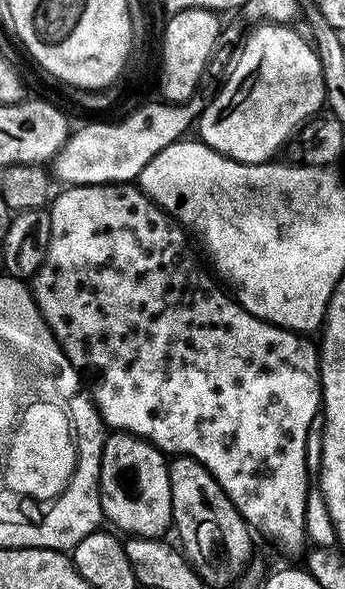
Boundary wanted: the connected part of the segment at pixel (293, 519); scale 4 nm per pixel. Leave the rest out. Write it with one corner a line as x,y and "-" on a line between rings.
95,183
89,187
73,187
71,185
63,188
64,192
57,194
51,200
50,206
47,208
50,217
50,249
48,250
46,261
42,269
30,280
32,296
36,298
42,317
48,322
48,327
56,334
56,340
60,342
61,349
66,353
66,357
75,366
77,371
86,380
87,390
90,392
92,402
96,404
98,413
102,417
105,428
112,431
129,431
132,435
137,435
140,439
145,439
148,443
153,443
159,451
164,452
165,456
175,457
178,455
188,455
194,461
198,461
202,465
206,465
206,469
210,469
210,473
218,481
218,485
222,485
222,489
226,493
226,497
230,497
230,501
238,509
238,513
243,517
245,523
253,532
265,535
278,550
284,555
300,555
303,556
306,551
304,547
304,514
308,511
308,434
312,431
312,422
317,422
318,416
322,411
322,400
320,397
320,352
315,342
311,343
307,334
299,331
287,331
285,327
279,327
273,323
267,323
264,319
254,317
254,313
250,313
244,306
236,302
235,298
213,276
210,274
209,268
200,264
198,256
192,252
192,247
188,244
190,235
185,228
181,227
168,212
161,209
156,203
153,203
139,186
132,183

